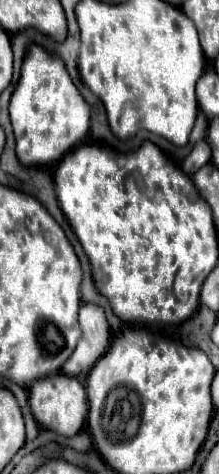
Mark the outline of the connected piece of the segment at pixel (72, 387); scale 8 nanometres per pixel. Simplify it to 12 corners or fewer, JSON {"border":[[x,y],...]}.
{"border":[[41,377],[29,387],[39,425],[65,437],[89,409],[77,377]]}

